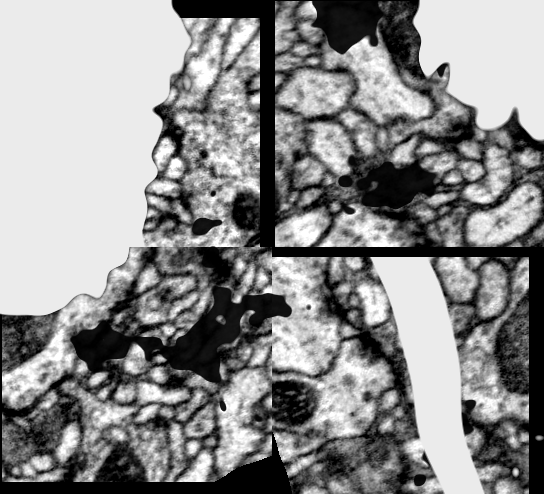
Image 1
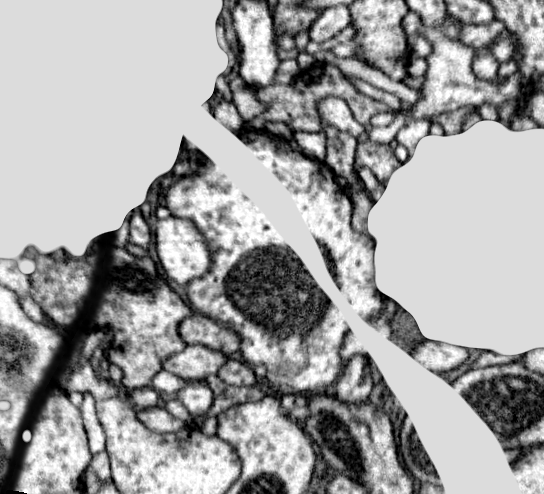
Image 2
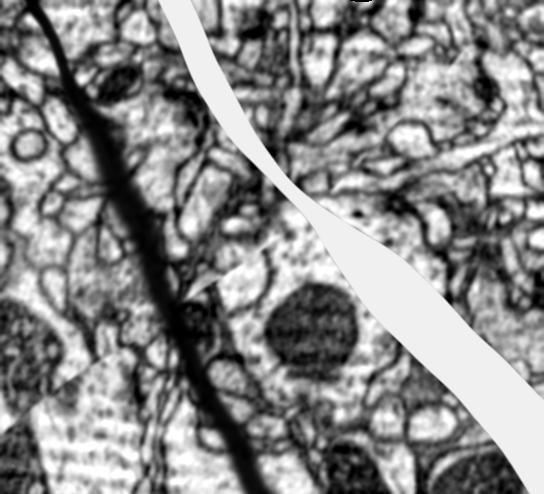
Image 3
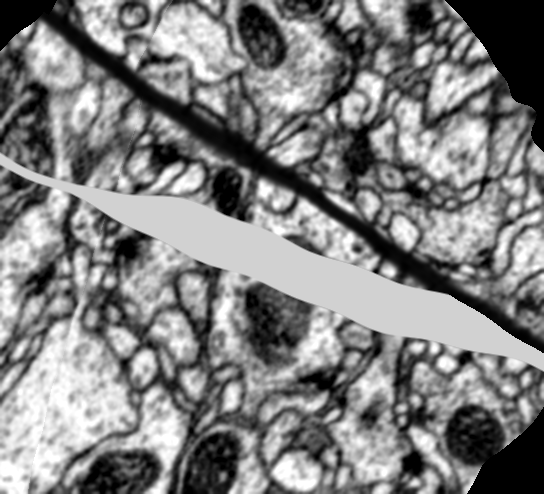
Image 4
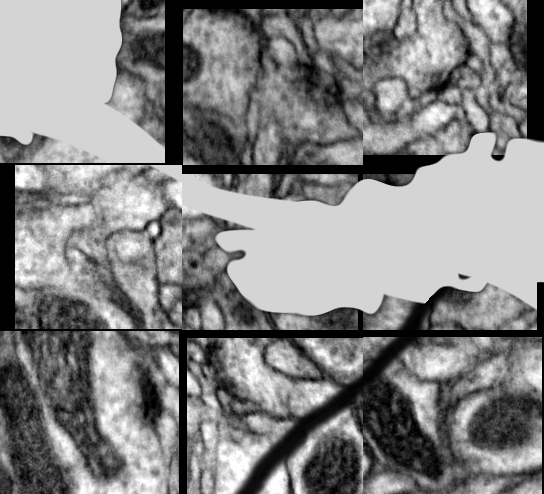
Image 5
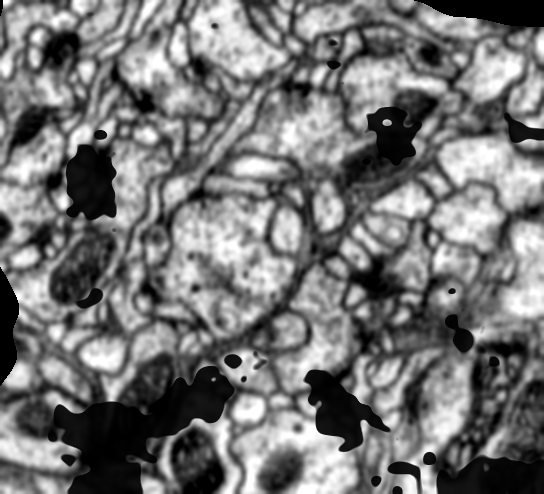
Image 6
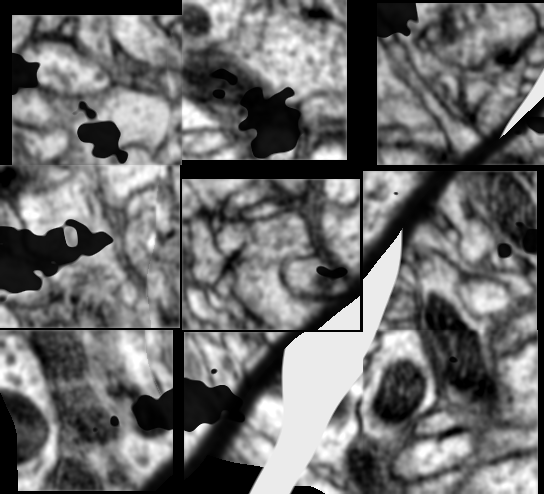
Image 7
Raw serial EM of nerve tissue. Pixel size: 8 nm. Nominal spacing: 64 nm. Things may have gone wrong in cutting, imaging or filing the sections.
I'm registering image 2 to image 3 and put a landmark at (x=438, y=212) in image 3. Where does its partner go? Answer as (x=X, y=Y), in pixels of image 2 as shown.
(x=362, y=193)

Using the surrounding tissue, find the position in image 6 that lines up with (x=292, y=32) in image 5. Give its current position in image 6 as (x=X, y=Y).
(x=308, y=60)

